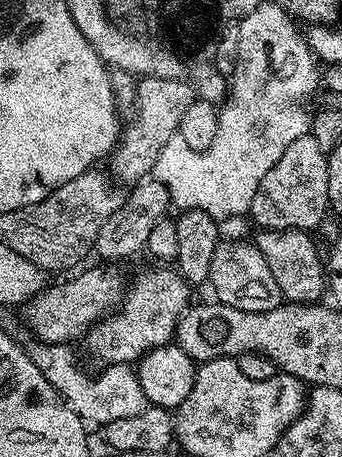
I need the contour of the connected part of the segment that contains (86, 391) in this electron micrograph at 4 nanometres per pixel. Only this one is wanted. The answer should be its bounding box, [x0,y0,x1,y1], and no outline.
[27,343,150,427]

